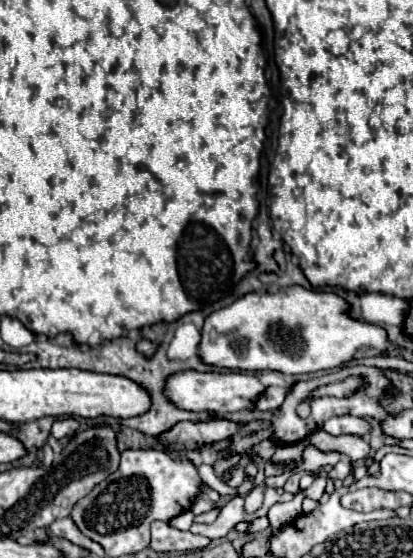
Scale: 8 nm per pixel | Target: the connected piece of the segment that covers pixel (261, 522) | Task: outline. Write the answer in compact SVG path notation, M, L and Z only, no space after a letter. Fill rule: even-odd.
M267 516L257 517L253 521L241 521L237 523L233 529L239 533L251 533L251 535L261 535L265 533L265 529L269 529L270 523L267 521Z

